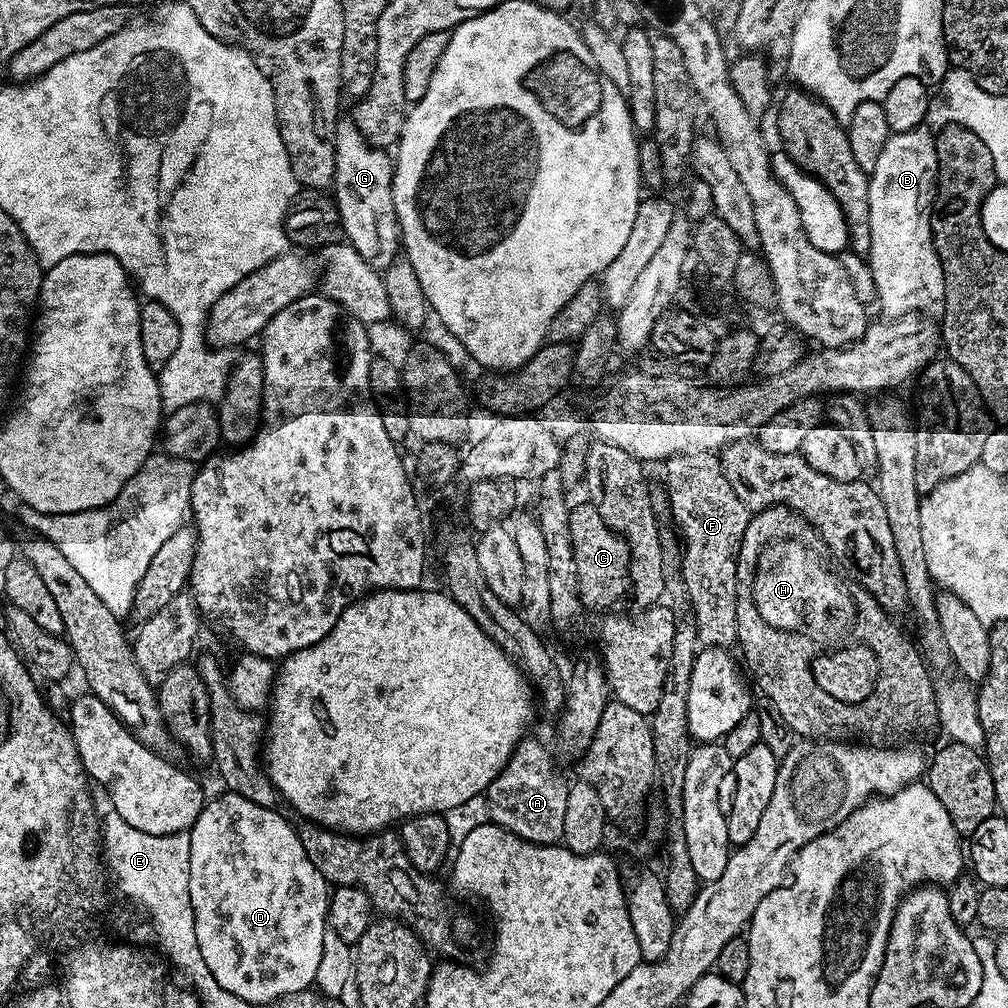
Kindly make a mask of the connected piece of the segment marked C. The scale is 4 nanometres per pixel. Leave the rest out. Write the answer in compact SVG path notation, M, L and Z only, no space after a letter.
M583 502L583 504L575 504L573 503L570 508L570 538L574 542L574 562L576 563L576 577L578 578L578 586L580 587L580 602L581 605L585 609L588 608L608 608L604 610L612 610L616 603L619 602L620 599L622 601L629 595L629 583L628 583L628 575L630 574L630 562L631 562L631 552L628 549L627 542L623 536L616 533L614 530L610 529L610 527L606 526L606 522L602 520L600 514L598 514L598 510L595 509L592 503Z

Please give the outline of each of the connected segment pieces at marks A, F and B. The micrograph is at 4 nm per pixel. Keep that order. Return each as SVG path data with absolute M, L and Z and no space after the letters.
M525 738L512 752L506 766L490 782L486 799L491 823L510 830L518 838L531 844L556 846L562 840L562 822L566 818L568 788L552 769L554 756L536 740Z
M699 452L670 456L663 468L668 504L684 535L680 576L684 579L684 592L696 618L696 639L704 646L735 645L736 556L748 525L749 510L738 494L734 494L730 482L726 482L719 455Z
M927 127L891 133L882 146L878 163L868 177L870 190L870 250L866 261L872 268L878 307L888 318L911 312L932 314L944 303L944 275L932 244L932 201L936 191L936 137Z

